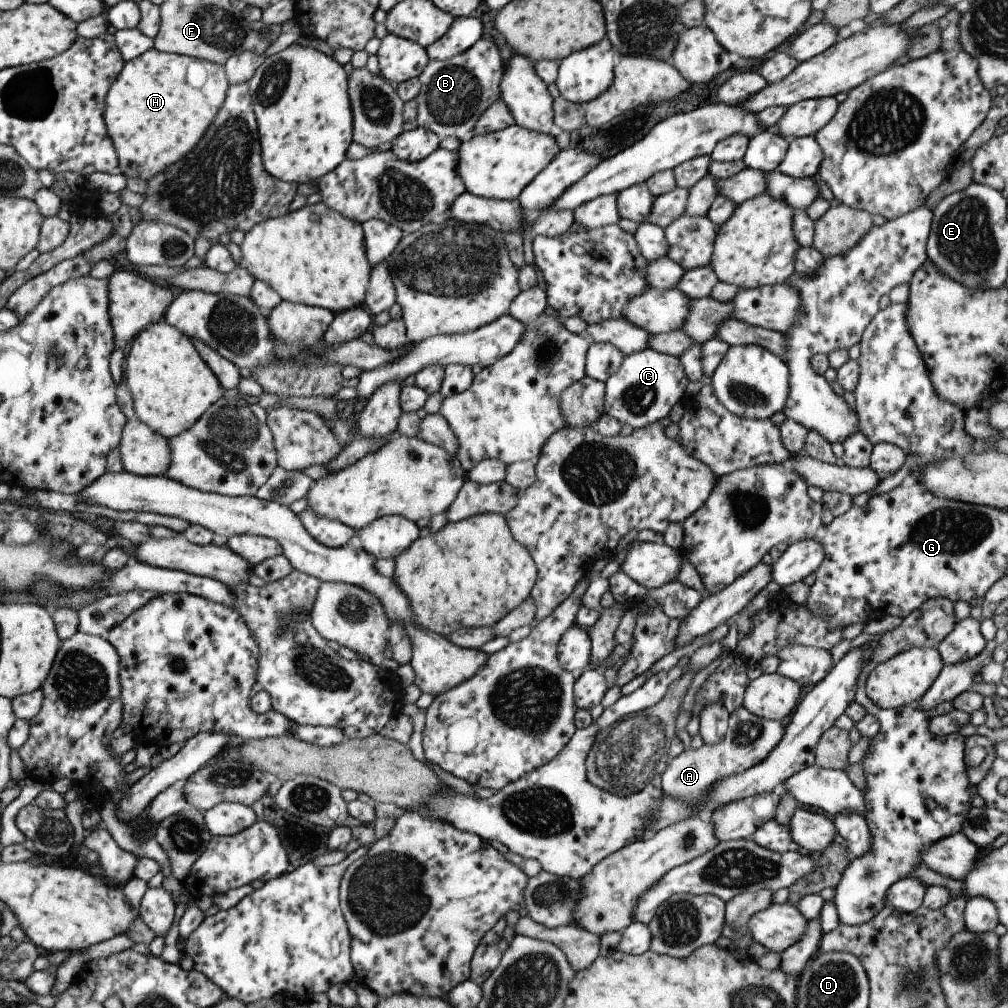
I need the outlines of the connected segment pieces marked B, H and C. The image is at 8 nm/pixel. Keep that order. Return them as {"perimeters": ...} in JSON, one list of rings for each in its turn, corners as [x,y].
{"perimeters":[[[[479,39],[474,42],[467,50],[456,54],[448,59],[436,61],[428,59],[425,68],[417,77],[420,82],[420,89],[417,96],[414,98],[417,103],[415,122],[417,126],[426,128],[437,135],[439,141],[443,138],[457,138],[461,143],[469,140],[473,134],[471,129],[475,126],[475,121],[481,116],[481,113],[499,100],[500,94],[498,84],[504,71],[504,64],[501,64],[499,52],[494,44],[489,40]]],[[[154,48],[146,50],[137,58],[124,62],[123,68],[109,87],[104,98],[104,125],[112,140],[117,157],[117,171],[132,179],[147,181],[163,173],[169,165],[181,160],[196,147],[203,133],[224,102],[230,84],[224,68],[206,60],[164,53]]],[[[649,348],[623,357],[619,368],[604,382],[603,412],[626,422],[631,428],[645,426],[653,421],[666,421],[673,404],[681,401],[687,386],[687,377],[677,357],[658,353]]]]}

